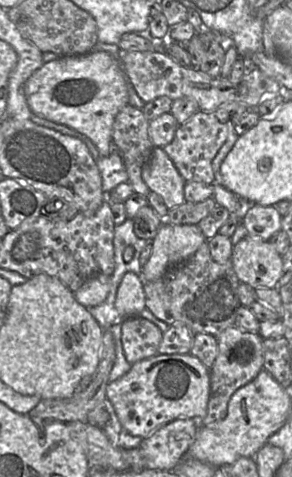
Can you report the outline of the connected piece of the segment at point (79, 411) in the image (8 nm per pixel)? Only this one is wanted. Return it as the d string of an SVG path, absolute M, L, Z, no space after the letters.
M109 329L102 334L102 349L91 383L80 393L64 399L43 399L28 414L39 420L56 420L65 423L86 423L88 414L100 403L108 401L106 388L115 360L115 342Z

